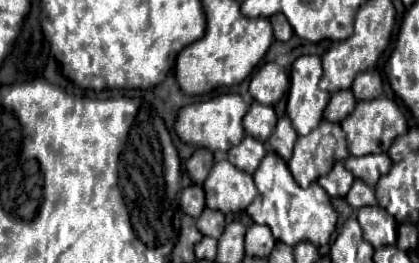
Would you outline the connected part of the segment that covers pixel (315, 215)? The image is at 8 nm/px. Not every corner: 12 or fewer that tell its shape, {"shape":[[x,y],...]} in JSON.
{"shape":[[275,151],[253,179],[255,223],[291,247],[329,243],[337,211],[323,187],[299,187]]}

